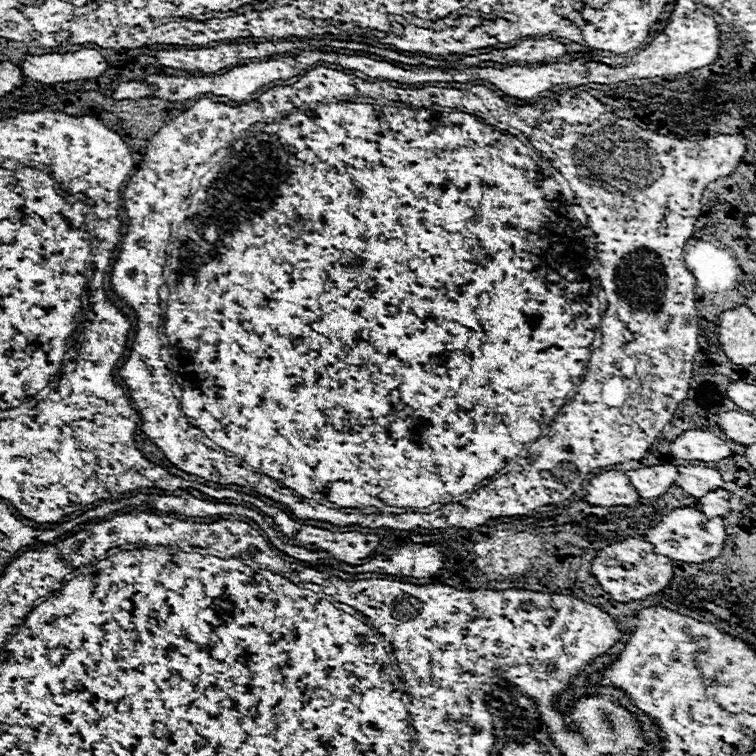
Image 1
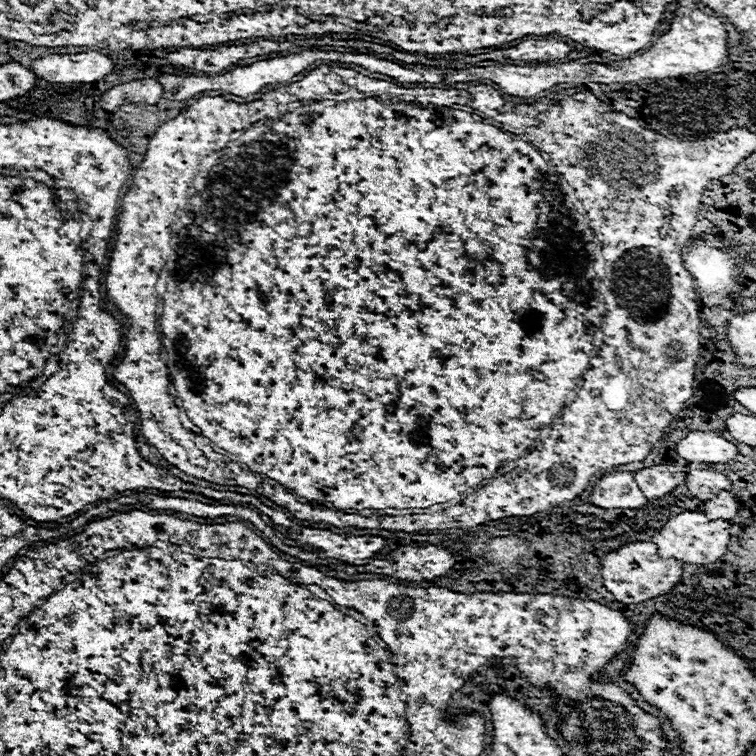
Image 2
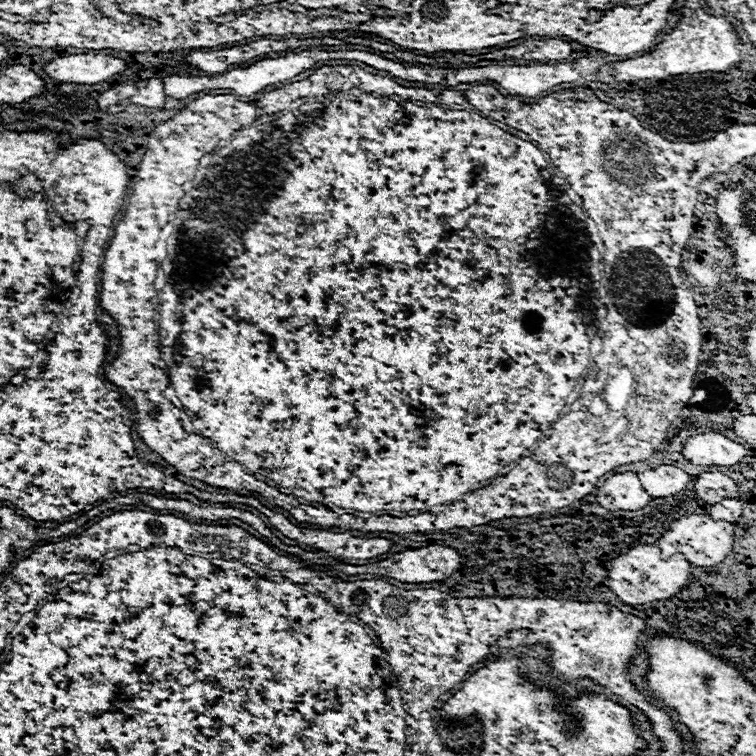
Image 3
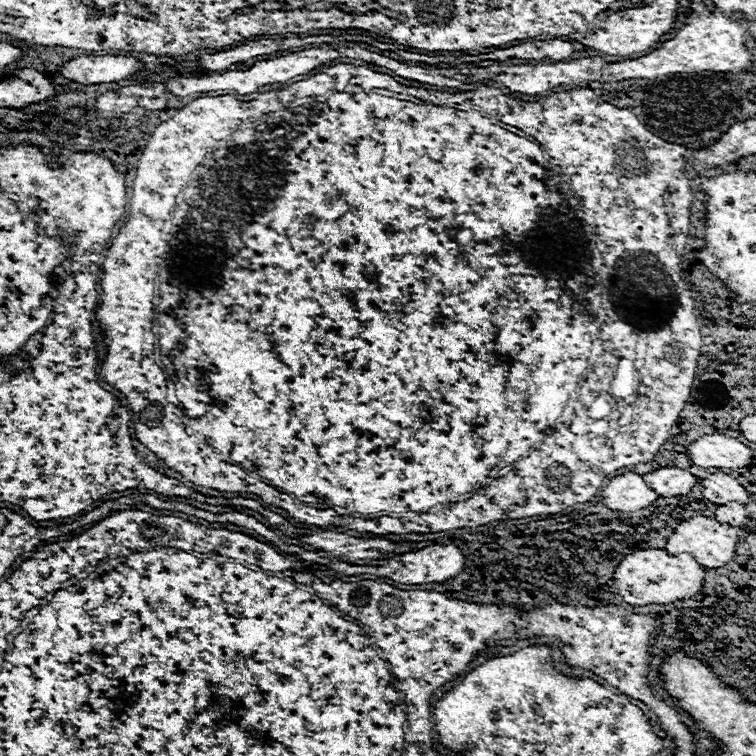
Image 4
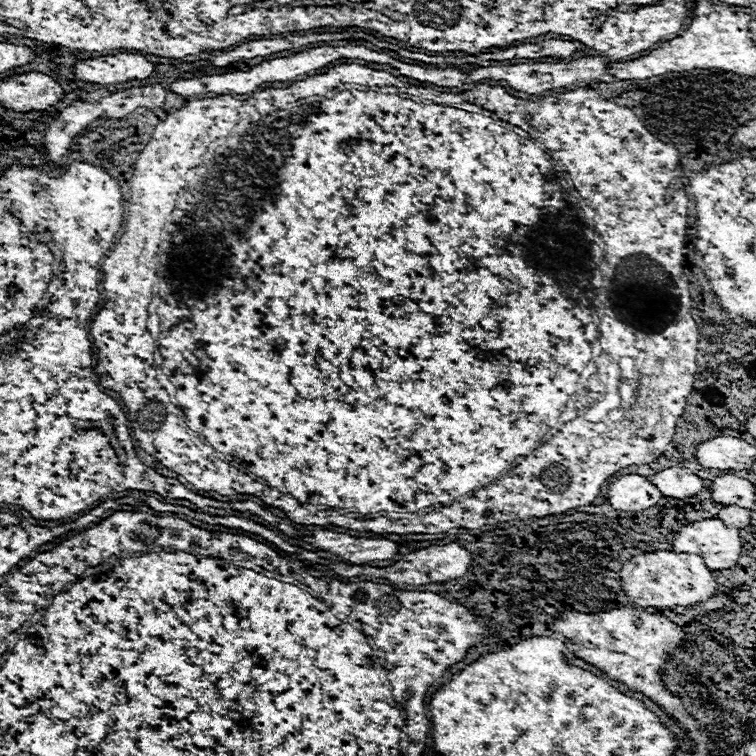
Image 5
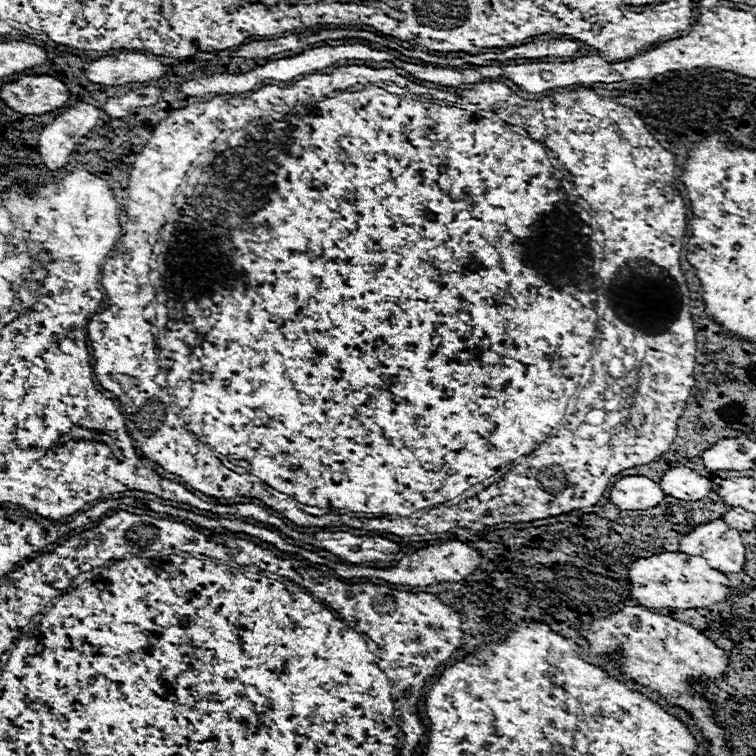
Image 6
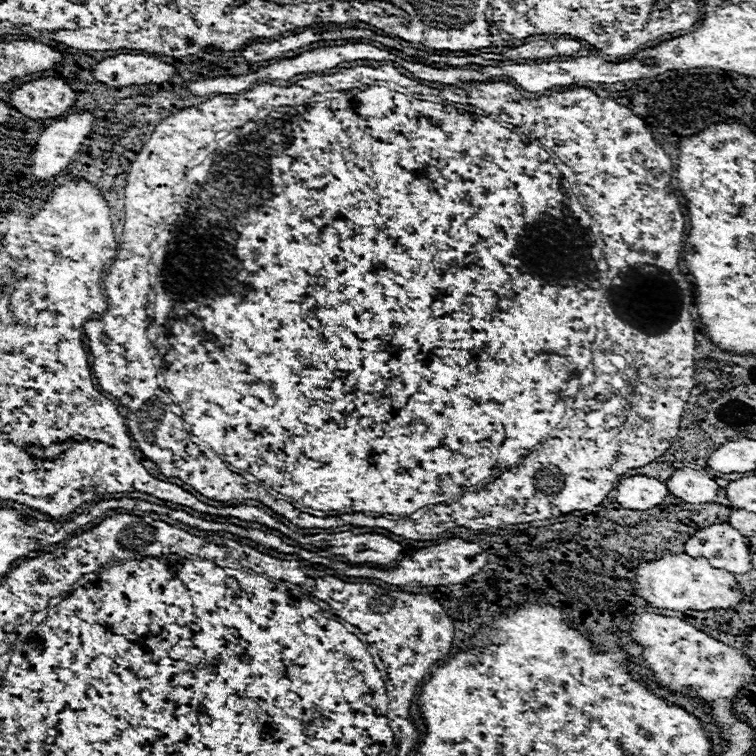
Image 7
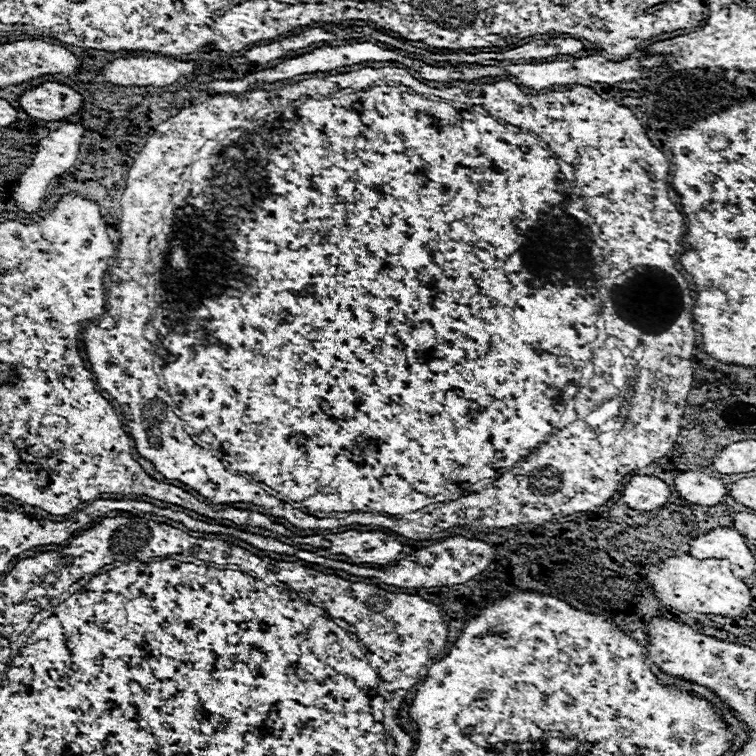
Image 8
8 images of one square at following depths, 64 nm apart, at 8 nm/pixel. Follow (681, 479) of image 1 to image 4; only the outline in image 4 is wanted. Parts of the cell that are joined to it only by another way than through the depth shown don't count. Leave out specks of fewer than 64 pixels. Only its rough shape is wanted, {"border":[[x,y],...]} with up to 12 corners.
{"border":[[724,472],[700,480],[712,504],[748,504],[744,486]]}

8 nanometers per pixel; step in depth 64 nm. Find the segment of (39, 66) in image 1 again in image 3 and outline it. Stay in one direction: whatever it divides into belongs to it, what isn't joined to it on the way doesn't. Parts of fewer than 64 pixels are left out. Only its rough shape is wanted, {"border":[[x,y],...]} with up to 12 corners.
{"border":[[102,54],[60,56],[42,70],[66,84],[98,84],[126,70]]}

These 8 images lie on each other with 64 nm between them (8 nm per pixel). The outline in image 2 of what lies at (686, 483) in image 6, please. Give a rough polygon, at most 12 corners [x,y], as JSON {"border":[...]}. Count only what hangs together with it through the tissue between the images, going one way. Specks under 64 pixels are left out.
{"border":[[672,464],[634,472],[648,500],[680,486],[684,472]]}

